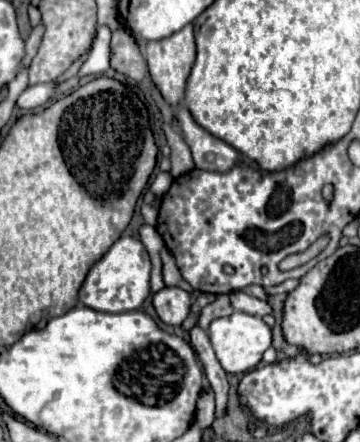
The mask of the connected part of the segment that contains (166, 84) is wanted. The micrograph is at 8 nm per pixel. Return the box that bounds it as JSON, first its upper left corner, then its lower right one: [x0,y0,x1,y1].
[144,24,196,106]

